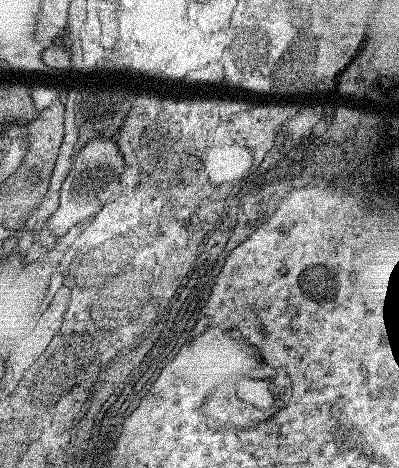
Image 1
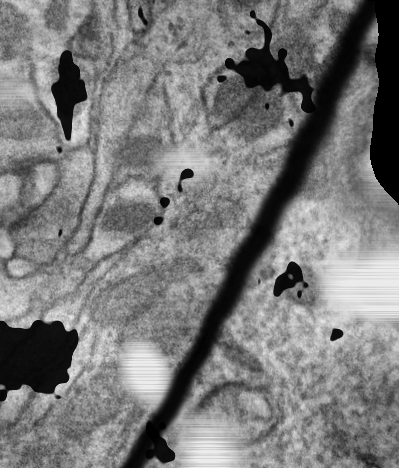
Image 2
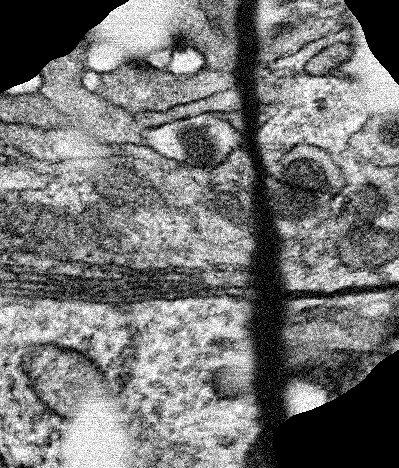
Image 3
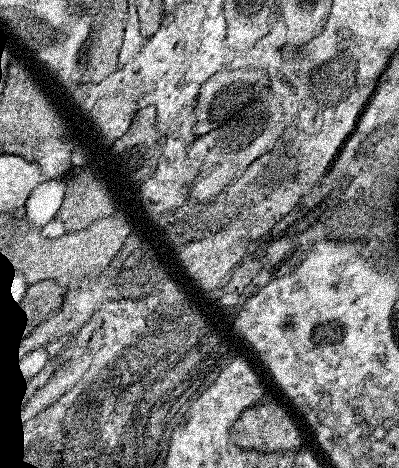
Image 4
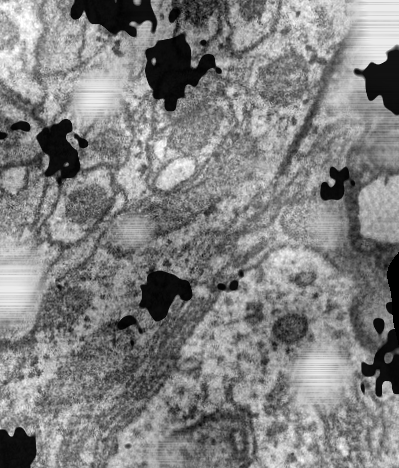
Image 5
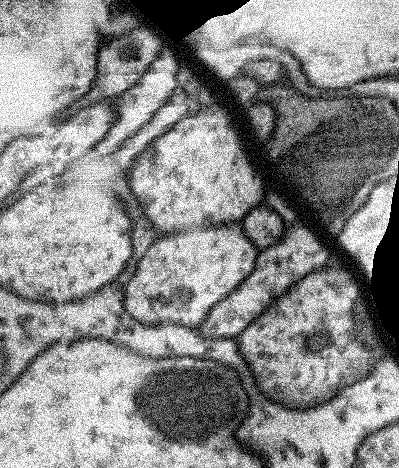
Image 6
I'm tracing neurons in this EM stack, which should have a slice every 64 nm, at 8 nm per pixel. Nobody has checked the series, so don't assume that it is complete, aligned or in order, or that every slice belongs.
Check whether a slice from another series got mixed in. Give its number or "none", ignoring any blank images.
6

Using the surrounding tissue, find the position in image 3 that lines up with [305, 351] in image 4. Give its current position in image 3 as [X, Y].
[193, 375]

